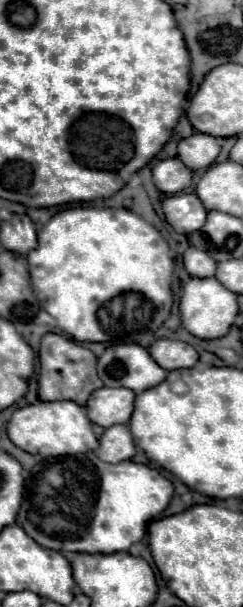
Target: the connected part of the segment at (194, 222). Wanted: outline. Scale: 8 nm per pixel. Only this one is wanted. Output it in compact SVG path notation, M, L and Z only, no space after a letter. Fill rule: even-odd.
M175 194L163 200L163 212L167 222L179 234L191 234L205 224L205 208L195 194Z

